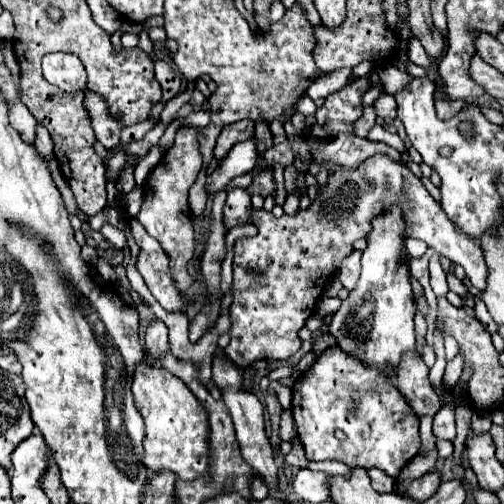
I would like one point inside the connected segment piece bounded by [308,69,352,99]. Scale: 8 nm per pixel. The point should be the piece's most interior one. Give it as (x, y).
(327, 84)

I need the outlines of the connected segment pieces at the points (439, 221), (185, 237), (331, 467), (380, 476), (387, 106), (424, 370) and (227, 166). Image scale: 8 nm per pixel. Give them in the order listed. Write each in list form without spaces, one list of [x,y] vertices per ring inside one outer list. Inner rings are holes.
[[[376,153],[362,161],[356,169],[350,167],[336,167],[332,173],[328,173],[326,185],[318,185],[316,199],[310,201],[308,209],[300,209],[296,215],[282,215],[274,217],[274,213],[266,209],[254,209],[250,215],[250,223],[258,227],[256,237],[244,237],[236,239],[234,243],[234,283],[232,283],[232,305],[230,305],[230,343],[226,347],[226,355],[230,361],[236,365],[248,367],[256,359],[288,359],[292,357],[302,341],[298,337],[298,331],[304,327],[306,319],[312,315],[316,301],[320,299],[324,287],[328,281],[338,273],[340,263],[344,257],[348,257],[354,251],[354,241],[368,237],[372,229],[372,219],[376,219],[380,213],[388,213],[390,205],[400,205],[400,191],[406,191],[406,237],[416,237],[426,241],[430,247],[436,249],[438,255],[448,257],[452,263],[462,265],[466,271],[466,277],[470,283],[482,293],[486,289],[486,279],[488,279],[488,267],[484,261],[484,253],[480,245],[474,241],[466,241],[450,221],[446,221],[446,215],[442,213],[442,207],[430,197],[422,181],[402,163],[396,163],[384,153]],[[252,267],[256,271],[264,273],[262,281],[256,281],[246,269]]]
[[[182,125],[176,131],[174,145],[166,149],[162,161],[150,171],[150,175],[146,177],[142,185],[144,203],[138,213],[138,221],[156,241],[160,241],[162,249],[170,257],[172,279],[182,295],[194,283],[194,277],[188,273],[188,263],[194,255],[194,229],[192,229],[192,219],[190,219],[192,211],[188,205],[188,189],[194,185],[200,169],[202,169],[200,131],[192,125]]]
[[[308,461],[306,468],[312,471],[324,471],[324,473],[338,473],[338,475],[350,473],[350,467],[340,461]]]
[[[370,469],[368,471],[370,479],[372,479],[372,487],[380,493],[392,493],[394,491],[394,479],[388,477],[384,471],[380,469]]]
[[[382,93],[376,101],[374,101],[374,109],[376,115],[384,121],[392,121],[396,117],[396,99],[388,93]]]
[[[416,351],[410,353],[410,357],[402,359],[402,365],[398,367],[396,389],[406,397],[408,405],[418,417],[438,413],[440,397],[432,389],[428,381],[428,367]]]
[[[246,139],[234,145],[234,149],[230,149],[226,159],[220,161],[220,165],[208,177],[208,185],[206,185],[208,193],[224,189],[234,177],[248,173],[250,169],[254,169],[254,165],[256,165],[256,141]]]

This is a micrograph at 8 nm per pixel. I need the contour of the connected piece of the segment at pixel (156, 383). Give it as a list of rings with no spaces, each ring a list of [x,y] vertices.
[[[146,363],[138,365],[132,383],[134,403],[144,419],[146,439],[144,439],[144,465],[148,471],[172,471],[178,479],[194,481],[204,477],[212,483],[210,463],[212,463],[212,445],[210,445],[210,419],[204,405],[196,395],[162,367],[150,369]]]

